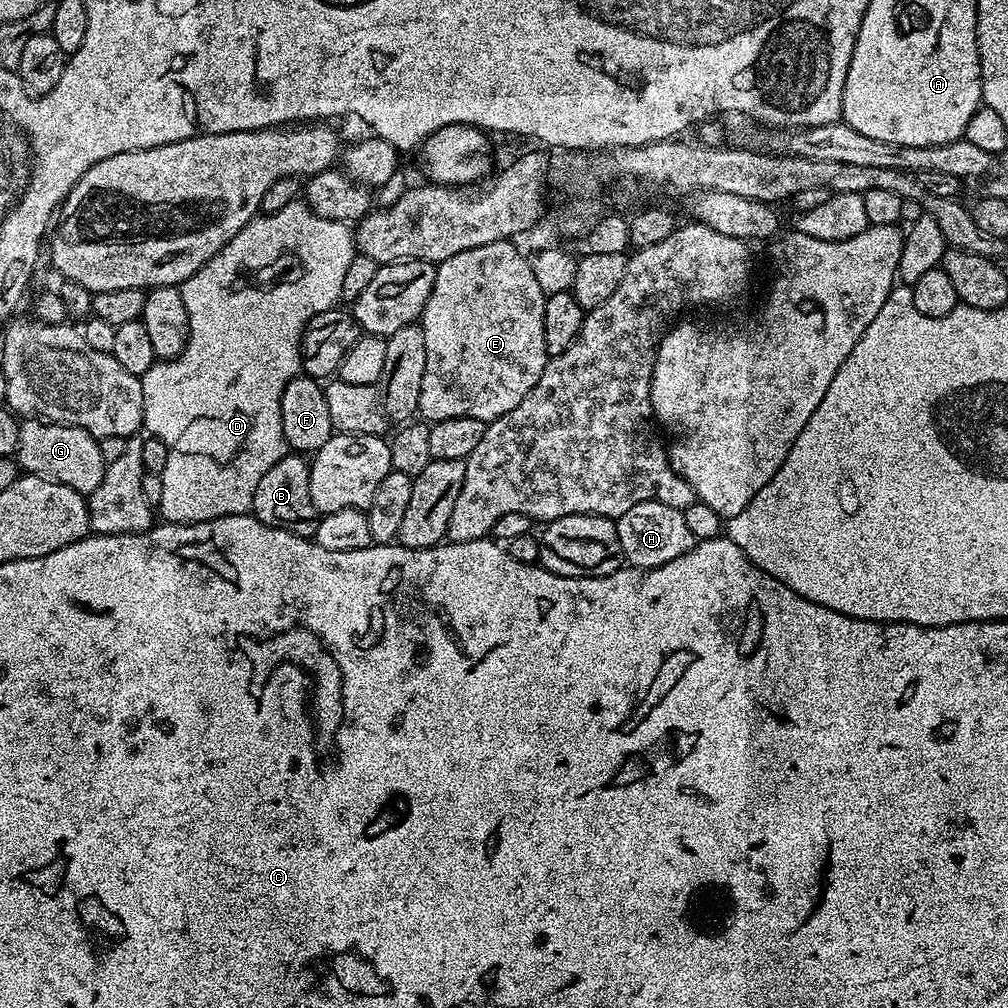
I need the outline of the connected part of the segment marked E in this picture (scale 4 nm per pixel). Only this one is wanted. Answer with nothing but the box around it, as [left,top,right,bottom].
[418,240,550,422]

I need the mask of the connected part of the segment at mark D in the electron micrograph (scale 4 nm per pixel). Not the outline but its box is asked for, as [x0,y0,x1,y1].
[140,202,358,524]

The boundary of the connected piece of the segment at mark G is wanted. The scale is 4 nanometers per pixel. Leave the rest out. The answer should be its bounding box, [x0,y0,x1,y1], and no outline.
[14,418,106,494]

